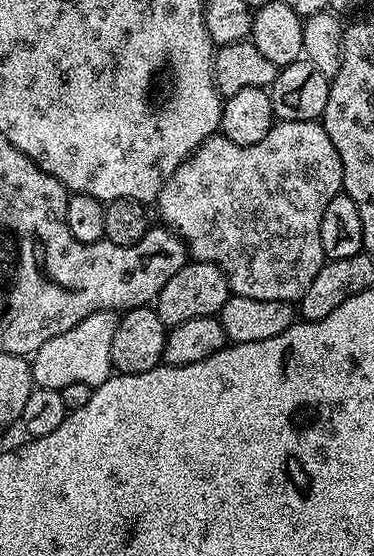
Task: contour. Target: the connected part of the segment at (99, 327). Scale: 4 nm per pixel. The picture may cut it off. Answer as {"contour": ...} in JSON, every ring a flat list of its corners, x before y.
{"contour":[[115,311,90,313,90,317,86,317,86,321,78,321,74,329,66,329,66,333,46,341,46,345,39,347,30,359,33,384,58,392,75,383,90,385,94,389,101,387,114,374,112,346,117,322]]}

